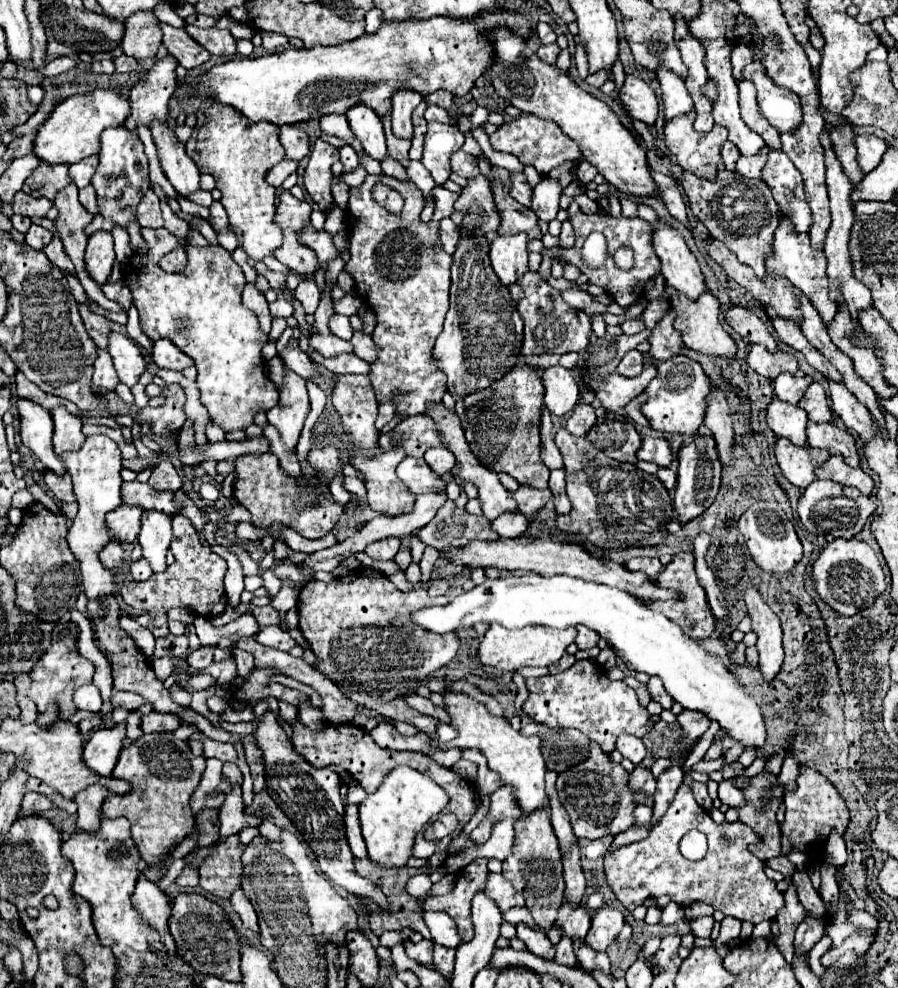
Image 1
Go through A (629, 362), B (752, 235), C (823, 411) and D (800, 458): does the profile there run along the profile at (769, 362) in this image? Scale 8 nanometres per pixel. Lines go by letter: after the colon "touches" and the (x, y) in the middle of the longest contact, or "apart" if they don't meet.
A: apart
B: apart
C: apart
D: apart

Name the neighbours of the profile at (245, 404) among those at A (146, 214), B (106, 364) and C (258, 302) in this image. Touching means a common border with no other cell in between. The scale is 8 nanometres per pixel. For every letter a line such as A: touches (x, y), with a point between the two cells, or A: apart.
A: touches (152, 228)
B: apart
C: touches (252, 312)

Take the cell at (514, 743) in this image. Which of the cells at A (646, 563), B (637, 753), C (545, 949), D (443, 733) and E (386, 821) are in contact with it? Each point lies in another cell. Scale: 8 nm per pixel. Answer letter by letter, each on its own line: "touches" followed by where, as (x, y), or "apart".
A: apart
B: apart
C: apart
D: touches (454, 730)
E: apart

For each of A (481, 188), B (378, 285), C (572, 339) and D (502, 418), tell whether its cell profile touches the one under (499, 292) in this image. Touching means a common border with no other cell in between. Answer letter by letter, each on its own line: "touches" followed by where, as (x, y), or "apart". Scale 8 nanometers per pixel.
A: touches (476, 237)
B: touches (442, 326)
C: touches (523, 327)
D: touches (504, 375)

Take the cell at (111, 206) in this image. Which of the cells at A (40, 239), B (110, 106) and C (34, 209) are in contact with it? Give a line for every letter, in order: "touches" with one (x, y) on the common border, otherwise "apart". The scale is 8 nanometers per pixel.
A: apart
B: touches (102, 133)
C: apart

